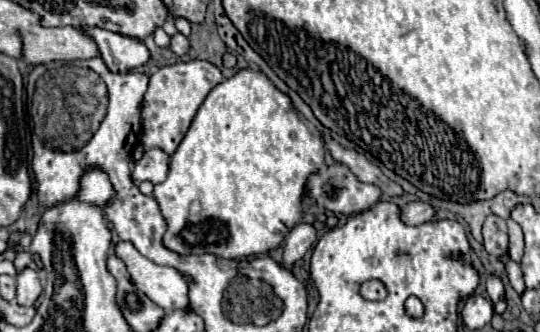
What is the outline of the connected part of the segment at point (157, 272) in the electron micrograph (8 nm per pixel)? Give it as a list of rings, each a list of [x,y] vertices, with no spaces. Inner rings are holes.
[[[124,241],[116,245],[116,255],[126,263],[136,287],[166,313],[188,307],[188,281],[178,269],[156,265]]]

